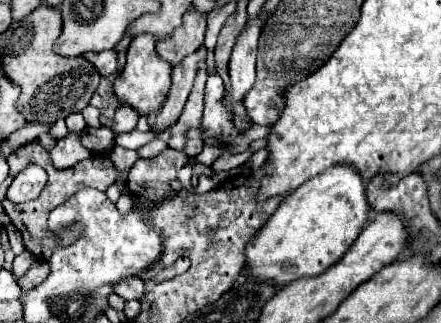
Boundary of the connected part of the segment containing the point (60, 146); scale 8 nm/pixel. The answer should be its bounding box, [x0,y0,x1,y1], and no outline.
[50,133,90,169]

